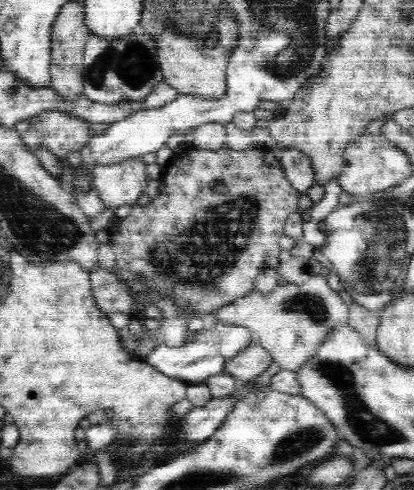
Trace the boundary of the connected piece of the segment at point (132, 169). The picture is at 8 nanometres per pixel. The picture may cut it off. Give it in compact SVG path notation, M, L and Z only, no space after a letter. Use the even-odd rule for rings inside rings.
M142 158L124 160L120 164L100 164L94 168L93 187L105 208L132 205L146 192L146 163Z

